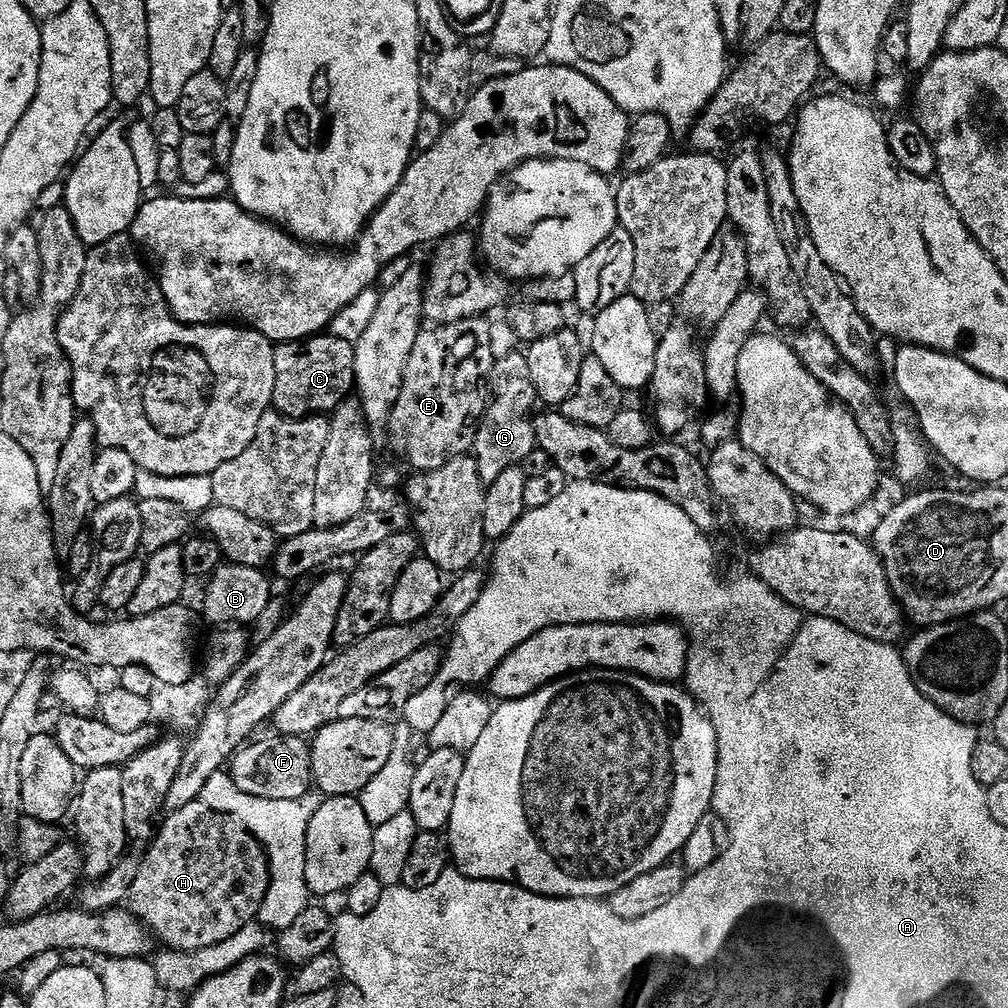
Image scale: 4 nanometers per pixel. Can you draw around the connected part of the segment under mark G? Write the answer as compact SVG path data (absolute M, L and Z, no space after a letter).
M517 350L497 360L492 368L488 409L476 427L472 449L472 455L478 462L479 477L486 486L492 484L504 470L517 467L537 447L535 423L532 421L537 411L535 408L538 408L538 401L527 355Z

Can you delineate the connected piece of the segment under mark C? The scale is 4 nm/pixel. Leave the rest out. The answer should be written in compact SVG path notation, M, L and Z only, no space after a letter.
M317 334L307 340L289 340L275 345L272 408L283 416L299 418L331 414L355 389L353 341L328 335Z

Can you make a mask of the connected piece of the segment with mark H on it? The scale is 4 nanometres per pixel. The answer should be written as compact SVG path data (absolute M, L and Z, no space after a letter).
M200 800L182 806L182 810L168 812L163 820L159 825L160 833L158 828L147 845L148 853L143 853L138 878L134 878L134 886L130 886L128 891L127 911L159 943L161 940L165 949L198 951L226 942L260 915L260 907L270 882L268 856L263 846L236 820L232 820L226 813L216 813Z

